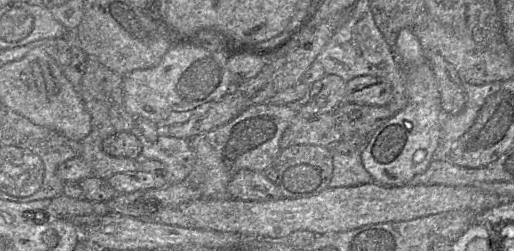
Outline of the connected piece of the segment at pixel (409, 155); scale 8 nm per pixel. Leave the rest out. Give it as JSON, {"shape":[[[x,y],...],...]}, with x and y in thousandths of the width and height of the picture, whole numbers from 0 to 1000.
{"shape":[[[784,112],[776,127],[768,175],[768,215],[790,291],[792,414],[733,506],[714,550],[702,598],[702,637],[708,669],[722,697],[726,725],[747,741],[792,737],[807,697],[825,685],[848,622],[858,530],[856,450],[860,446],[860,426],[850,323],[802,112]]]}

